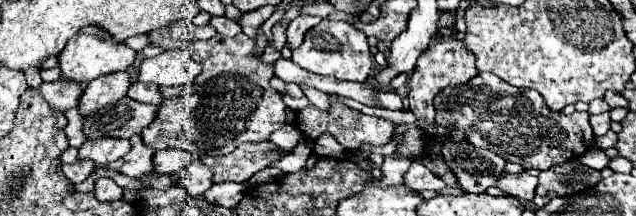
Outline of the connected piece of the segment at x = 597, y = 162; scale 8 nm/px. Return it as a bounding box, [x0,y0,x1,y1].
[581,149,611,171]

